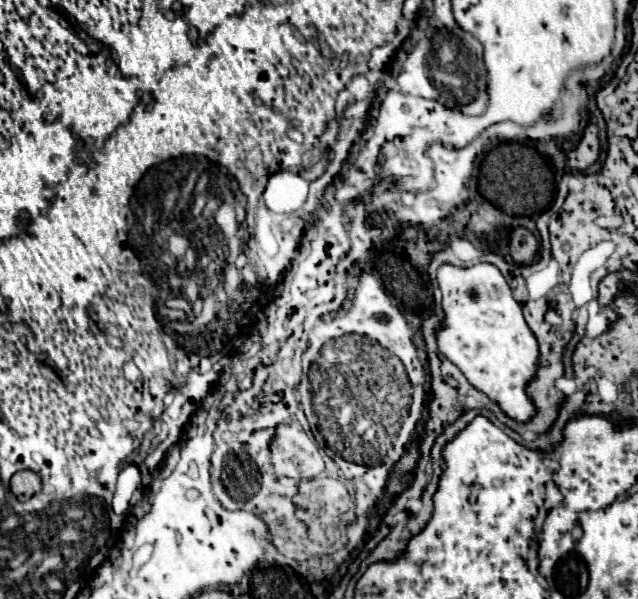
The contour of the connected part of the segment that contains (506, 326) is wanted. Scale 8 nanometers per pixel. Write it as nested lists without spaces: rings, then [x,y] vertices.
[[[489,262],[469,268],[443,264],[437,270],[437,280],[443,292],[443,318],[435,328],[439,350],[477,390],[499,402],[507,416],[527,422],[535,408],[525,394],[525,384],[537,370],[539,348],[503,274]]]

